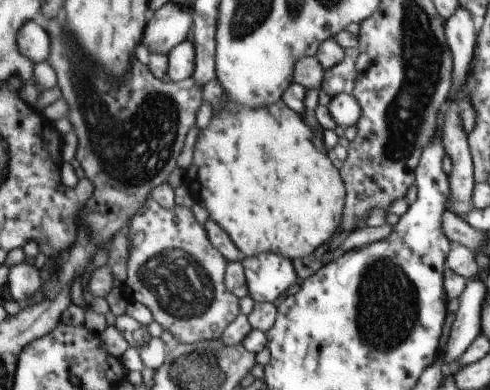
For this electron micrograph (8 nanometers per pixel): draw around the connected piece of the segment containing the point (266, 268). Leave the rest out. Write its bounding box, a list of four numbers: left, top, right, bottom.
[241,253,294,302]

